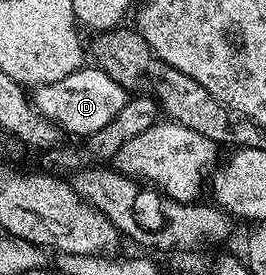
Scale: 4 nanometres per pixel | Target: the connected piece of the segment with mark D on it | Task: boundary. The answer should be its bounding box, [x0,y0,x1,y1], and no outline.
[32,66,128,138]

